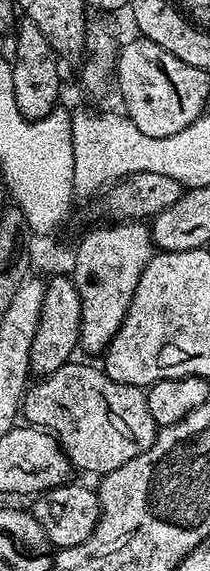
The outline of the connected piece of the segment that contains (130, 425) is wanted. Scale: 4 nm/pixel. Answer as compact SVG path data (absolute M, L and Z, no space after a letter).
M70 363L59 367L59 371L42 376L41 381L30 384L23 398L23 417L28 424L44 429L61 445L74 470L82 469L85 473L104 475L123 467L131 459L143 455L157 437L159 426L151 419L149 399L146 390L139 385L115 383L105 374L104 368L93 365L76 365Z

